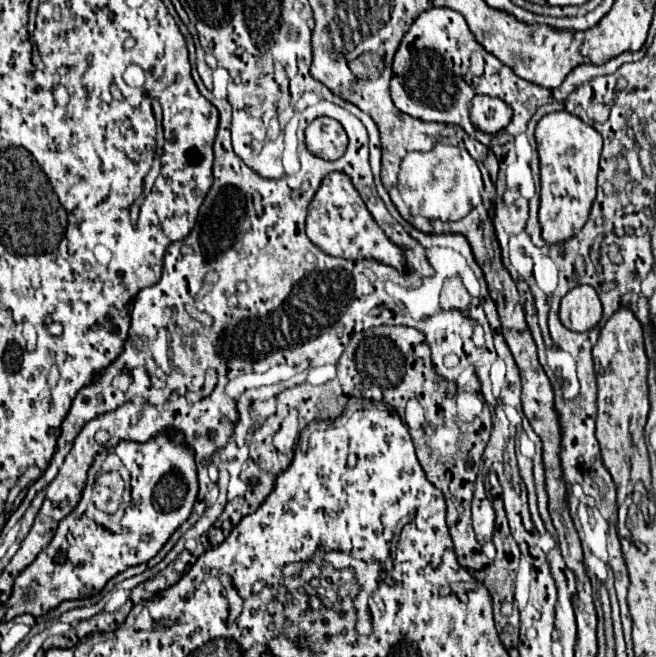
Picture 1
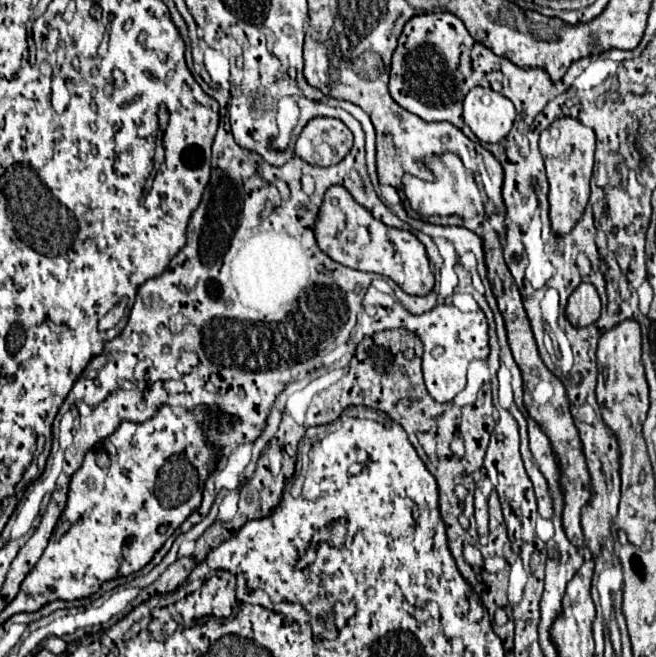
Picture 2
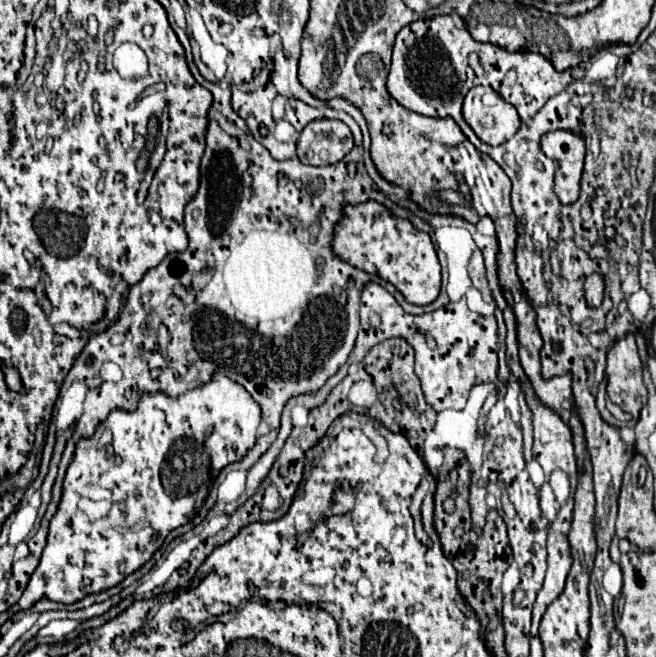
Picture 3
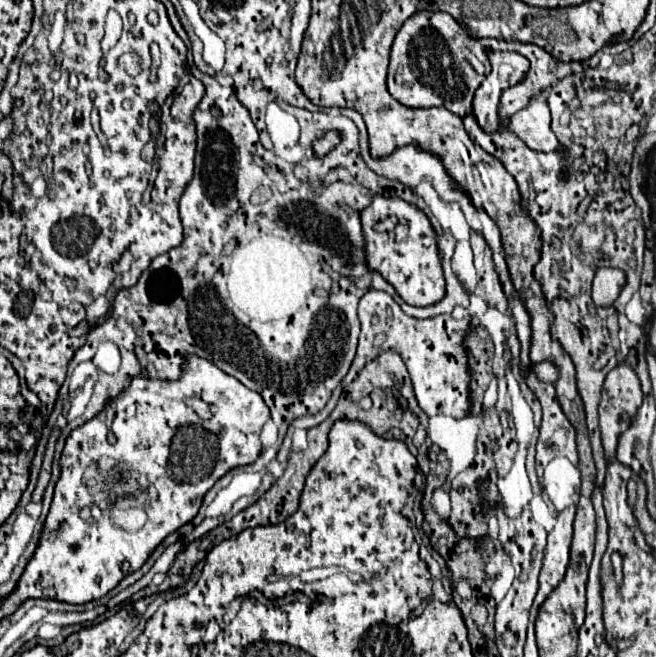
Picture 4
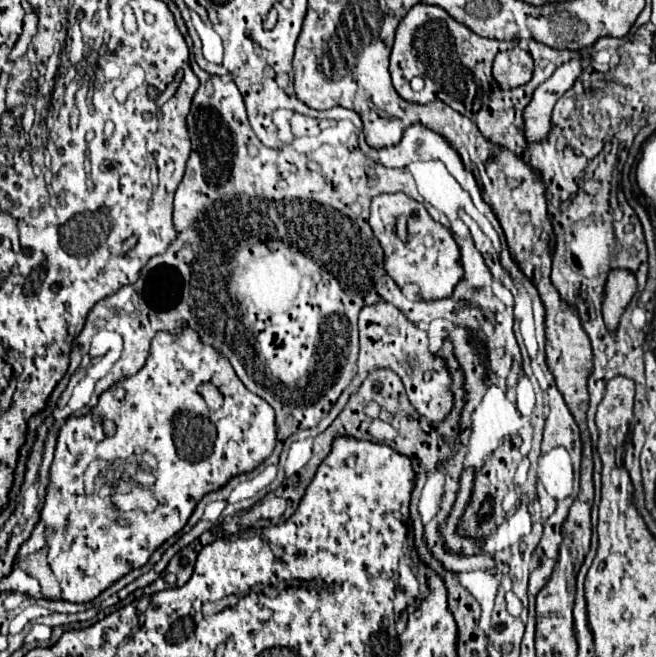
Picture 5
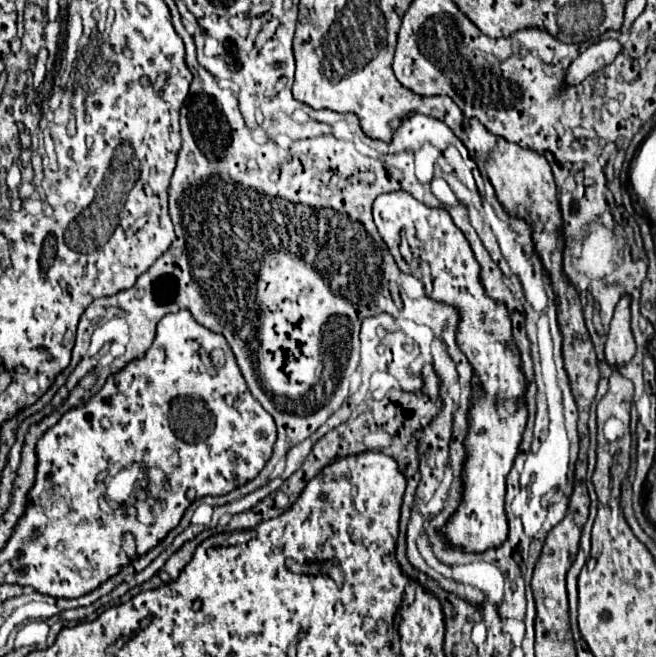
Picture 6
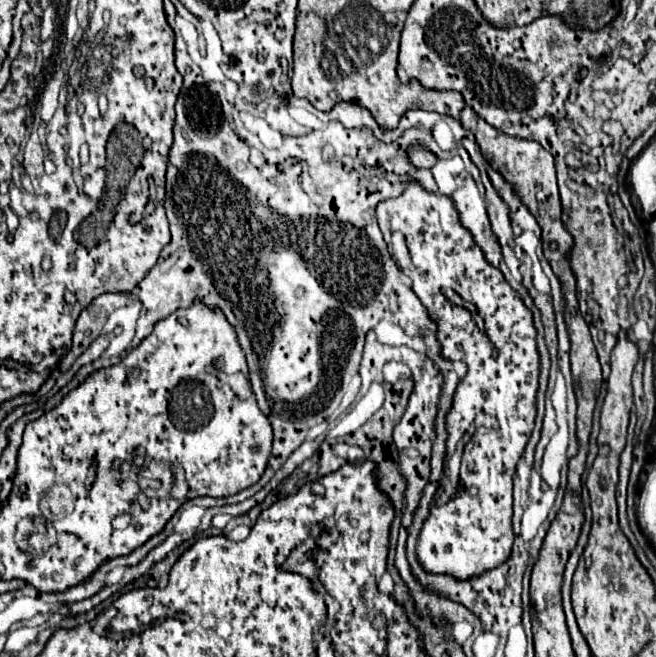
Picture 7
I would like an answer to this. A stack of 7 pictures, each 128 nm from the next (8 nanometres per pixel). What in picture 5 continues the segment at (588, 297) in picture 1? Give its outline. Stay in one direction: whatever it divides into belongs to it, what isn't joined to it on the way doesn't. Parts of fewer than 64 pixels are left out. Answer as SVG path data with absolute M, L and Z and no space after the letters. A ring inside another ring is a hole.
M616 268L608 274L604 286L602 316L609 330L615 331L618 328L622 310L628 306L634 292L636 292L636 278L632 272Z

